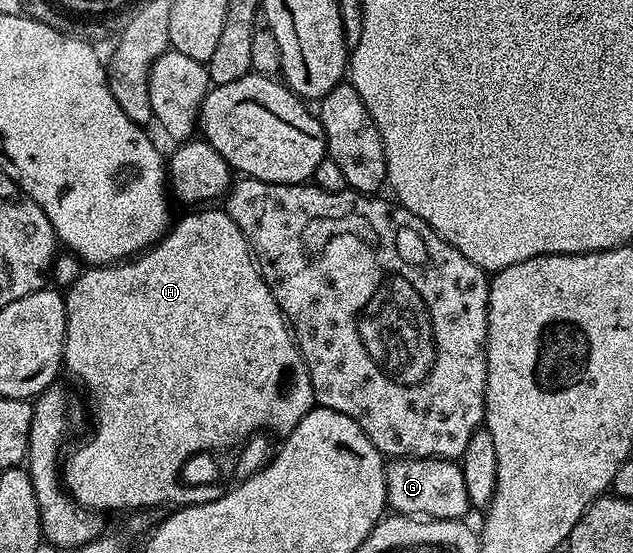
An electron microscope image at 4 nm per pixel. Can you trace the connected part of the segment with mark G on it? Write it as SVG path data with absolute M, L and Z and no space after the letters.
M397 457L386 462L385 483L387 504L396 514L414 515L432 521L457 521L466 518L469 510L463 470L454 460L442 457Z

